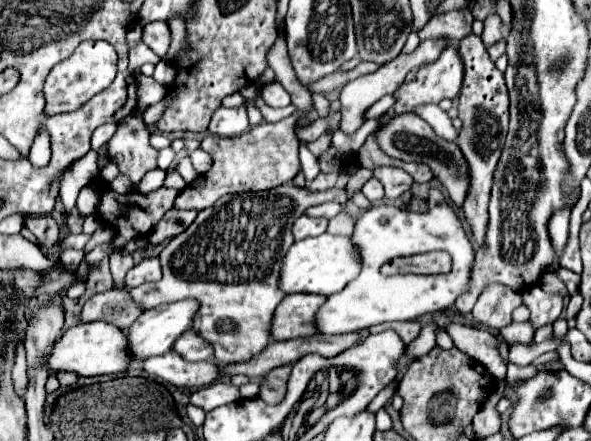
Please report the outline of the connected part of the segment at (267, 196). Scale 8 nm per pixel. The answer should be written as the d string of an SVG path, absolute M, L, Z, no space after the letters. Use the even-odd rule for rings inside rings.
M283 184L277 188L271 188L267 192L247 192L247 198L251 202L247 208L247 228L245 228L245 194L227 194L221 196L213 208L205 208L197 214L195 222L181 232L179 236L171 238L169 244L161 250L157 256L161 262L161 280L141 284L133 290L129 290L135 304L141 306L141 310L151 310L161 304L179 302L185 298L193 298L199 302L199 310L193 318L193 330L211 344L213 358L217 364L233 364L239 360L247 360L249 356L255 356L265 348L269 342L269 320L273 316L273 308L281 302L285 296L283 292L277 292L277 272L281 266L281 256L289 250L289 246L295 242L291 234L293 222L305 212L305 208L321 202L336 201L340 204L347 202L345 190L331 188L327 192L309 192L307 188L297 188L293 184Z

